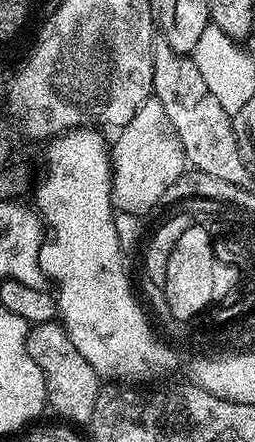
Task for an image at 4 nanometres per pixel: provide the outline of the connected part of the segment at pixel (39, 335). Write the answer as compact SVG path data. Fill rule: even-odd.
M61 322L33 324L26 332L26 344L28 345L28 357L40 365L40 373L44 373L44 385L46 386L46 402L49 410L59 415L59 420L67 424L89 424L92 417L92 409L96 409L96 397L100 386L100 376L84 357L80 357L80 349L72 345L65 327Z

